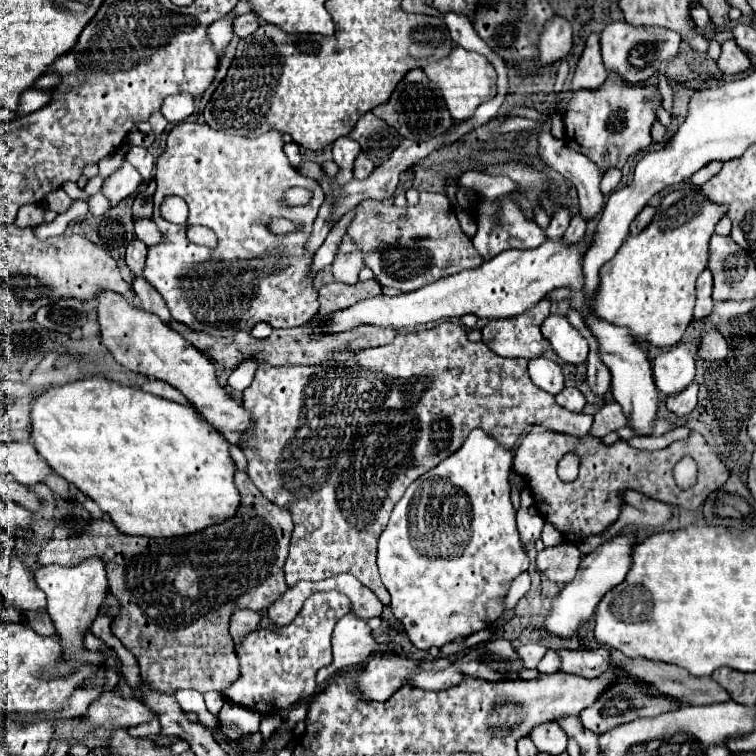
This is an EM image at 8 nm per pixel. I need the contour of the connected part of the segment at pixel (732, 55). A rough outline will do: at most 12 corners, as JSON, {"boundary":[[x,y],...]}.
{"boundary":[[733,39],[721,45],[717,65],[735,75],[751,67]]}

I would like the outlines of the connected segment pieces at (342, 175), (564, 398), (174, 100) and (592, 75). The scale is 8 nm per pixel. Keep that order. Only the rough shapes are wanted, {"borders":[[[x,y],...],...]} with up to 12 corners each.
{"borders":[[[349,135],[333,141],[337,183],[353,179],[353,163],[361,153]],[[565,387],[557,403],[571,411],[585,407],[585,397],[577,387]],[[171,95],[161,113],[181,123],[195,111],[191,95]],[[599,33],[587,37],[575,67],[571,89],[603,85],[607,71],[601,61]]]}

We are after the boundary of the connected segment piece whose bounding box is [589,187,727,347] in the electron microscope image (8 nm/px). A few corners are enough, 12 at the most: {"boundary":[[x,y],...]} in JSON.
{"boundary":[[669,193],[599,271],[591,313],[671,347],[727,213]]}

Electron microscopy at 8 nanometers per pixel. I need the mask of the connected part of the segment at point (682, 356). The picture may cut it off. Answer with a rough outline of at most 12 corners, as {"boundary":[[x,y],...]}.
{"boundary":[[699,341],[671,347],[653,361],[661,393],[675,395],[695,377]]}

